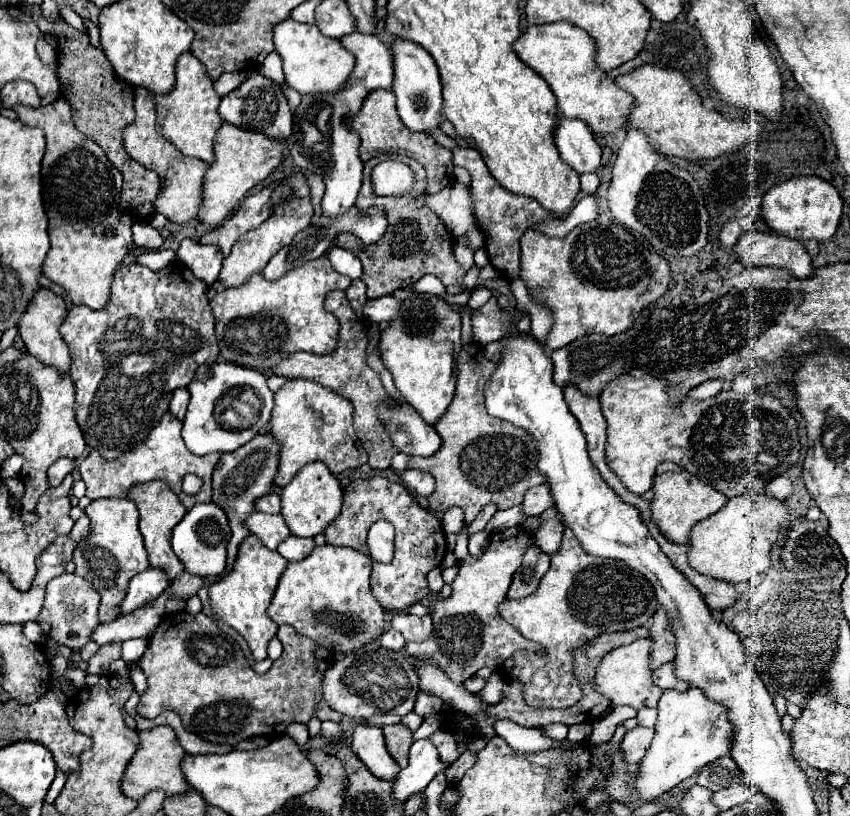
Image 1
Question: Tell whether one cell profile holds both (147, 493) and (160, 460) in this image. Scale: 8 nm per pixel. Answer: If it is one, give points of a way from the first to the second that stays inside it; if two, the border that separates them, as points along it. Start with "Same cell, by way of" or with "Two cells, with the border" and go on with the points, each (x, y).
Two cells, with the border (127, 498), (130, 489), (135, 484), (147, 483), (151, 480), (162, 480), (175, 492), (188, 511)

